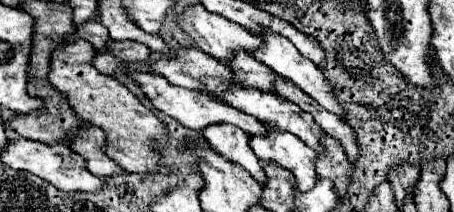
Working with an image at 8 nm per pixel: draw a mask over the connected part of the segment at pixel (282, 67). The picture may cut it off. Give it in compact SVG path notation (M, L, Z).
M264 31L260 37L262 37L264 43L262 43L262 47L258 47L256 51L250 53L254 59L258 59L260 63L266 63L266 67L270 67L274 73L278 73L284 79L292 81L296 87L300 87L306 95L310 95L318 105L322 105L330 113L342 115L342 107L340 107L338 99L334 99L334 91L330 91L330 85L326 83L326 79L322 79L322 71L314 63L310 63L310 59L300 55L298 49L286 37L282 37L282 35L276 35L272 31Z

